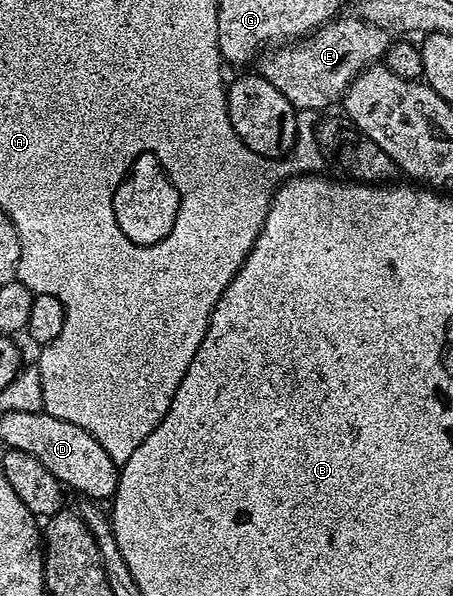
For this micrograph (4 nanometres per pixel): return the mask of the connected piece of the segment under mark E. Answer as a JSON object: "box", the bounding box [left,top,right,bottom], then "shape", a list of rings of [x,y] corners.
{"box":[255,16,390,112],"shape":[[[341,16],[317,27],[312,34],[300,40],[266,49],[256,59],[255,66],[262,78],[275,84],[275,88],[287,96],[294,110],[325,112],[332,102],[340,103],[344,99],[346,88],[357,79],[361,71],[384,59],[390,41],[390,31],[385,27],[366,22],[359,16]]]}

